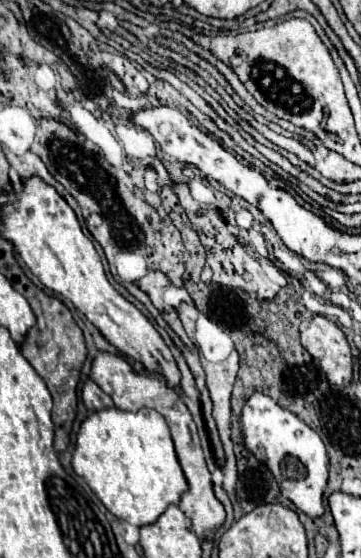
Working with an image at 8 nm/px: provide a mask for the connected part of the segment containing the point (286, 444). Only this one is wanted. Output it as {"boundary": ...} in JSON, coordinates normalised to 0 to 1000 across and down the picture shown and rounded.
{"boundary":[[[701,703],[668,735],[668,781],[679,803],[751,842],[778,885],[801,892],[823,914],[861,928],[895,925],[895,878],[906,871],[911,821],[900,796],[873,771],[861,771],[812,738],[767,728],[745,710]]]}

